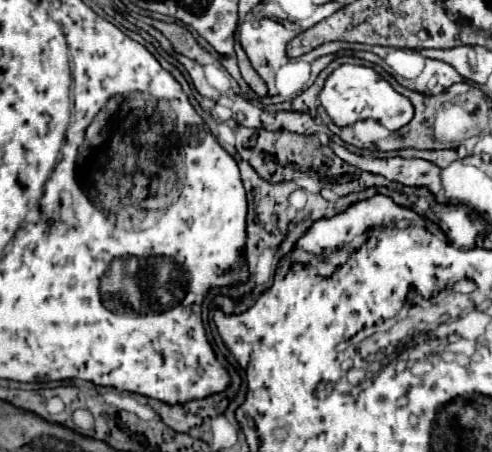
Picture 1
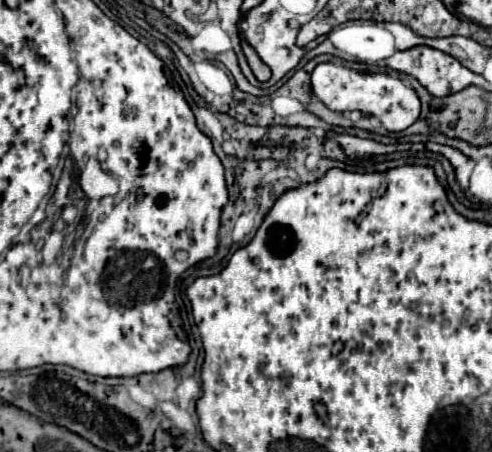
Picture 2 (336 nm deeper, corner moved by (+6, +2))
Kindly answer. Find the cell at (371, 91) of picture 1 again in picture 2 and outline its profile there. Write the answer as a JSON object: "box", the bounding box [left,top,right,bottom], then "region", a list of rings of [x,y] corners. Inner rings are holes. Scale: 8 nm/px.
{"box":[311,64,421,132],"region":[[[319,64],[311,74],[311,88],[313,88],[313,94],[329,110],[367,112],[371,116],[377,116],[389,132],[401,132],[401,130],[409,128],[419,118],[419,110],[421,110],[415,90],[411,86],[407,86],[403,80],[393,78],[389,74],[363,74],[363,72],[355,72],[347,66]]]}

